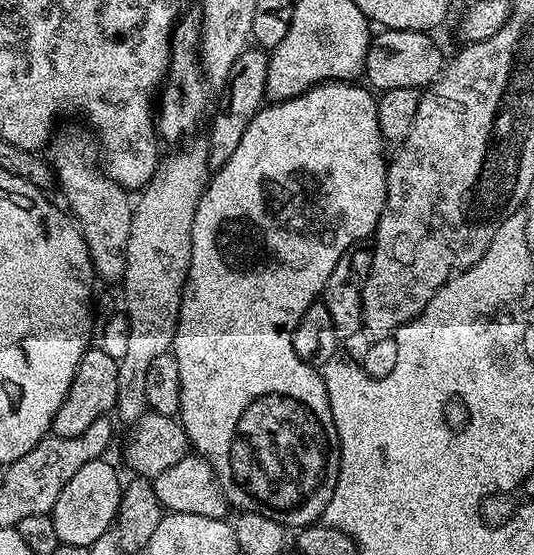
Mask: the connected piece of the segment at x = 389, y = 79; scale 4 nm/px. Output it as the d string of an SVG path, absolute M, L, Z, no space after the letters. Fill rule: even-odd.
M387 29L371 36L364 62L363 78L369 88L377 92L390 89L427 89L440 77L446 66L446 55L426 31ZM380 34L380 35L376 35Z

